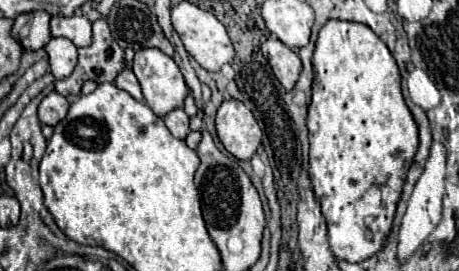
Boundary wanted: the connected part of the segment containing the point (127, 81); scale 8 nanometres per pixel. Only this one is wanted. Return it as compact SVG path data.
M129 68L129 70L123 70L123 72L117 76L115 86L121 88L121 90L125 90L125 92L129 92L135 100L139 100L139 102L143 100L143 96L141 96L141 88L139 88L139 82L137 82L137 78L135 78L135 74L133 74L131 68Z

